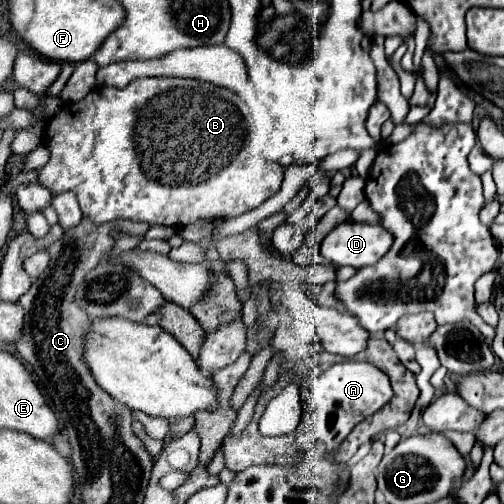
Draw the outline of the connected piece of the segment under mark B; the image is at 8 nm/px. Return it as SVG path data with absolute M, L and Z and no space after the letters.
M136 78L128 86L112 88L112 86L98 86L88 96L84 96L78 102L68 102L62 106L60 114L48 120L46 136L48 136L48 150L50 150L50 162L40 170L40 184L46 186L52 194L54 192L74 192L78 196L80 208L84 216L88 216L96 224L104 224L108 220L142 220L150 224L162 224L162 226L186 226L202 218L210 216L240 216L248 210L258 208L264 200L274 196L280 190L282 178L284 178L284 166L276 162L268 162L262 156L254 156L250 152L250 138L248 138L248 118L244 116L242 108L246 104L228 88L212 86L198 80L188 78Z

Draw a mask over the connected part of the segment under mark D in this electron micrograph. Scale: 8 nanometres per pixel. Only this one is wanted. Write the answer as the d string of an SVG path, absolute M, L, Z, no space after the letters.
M342 222L322 244L322 256L340 266L370 266L376 264L392 246L394 236L384 226Z

